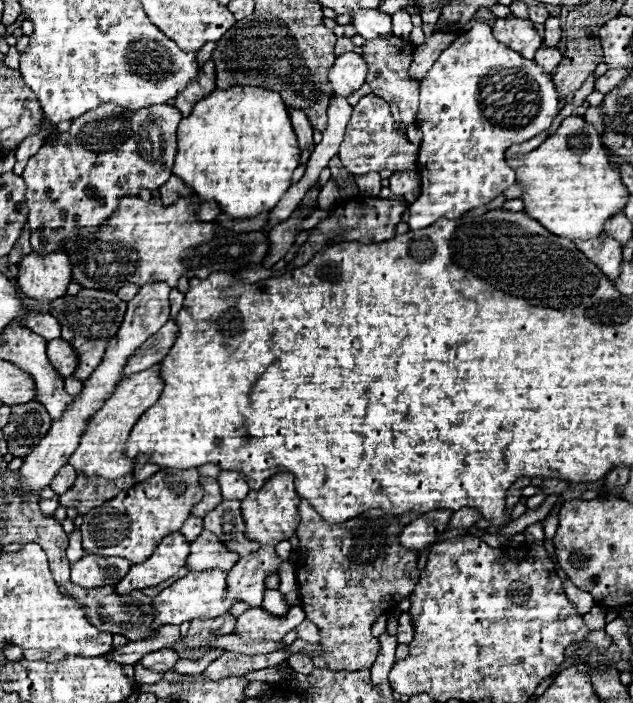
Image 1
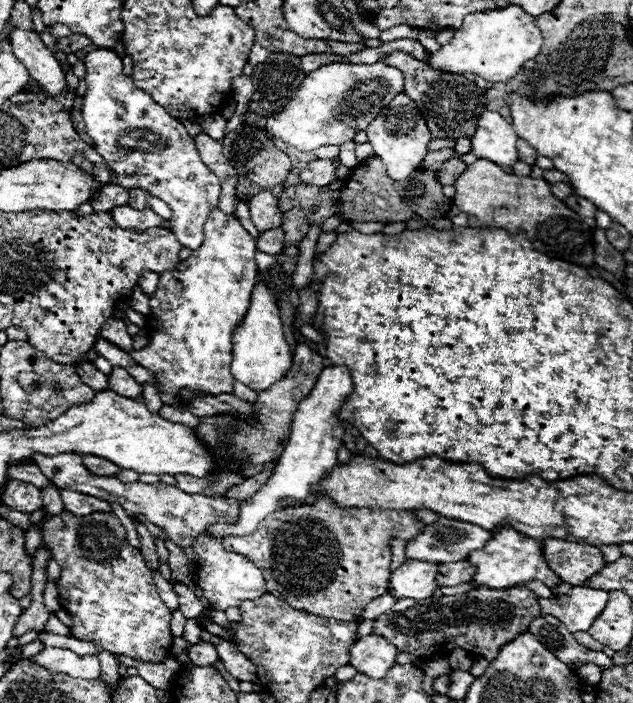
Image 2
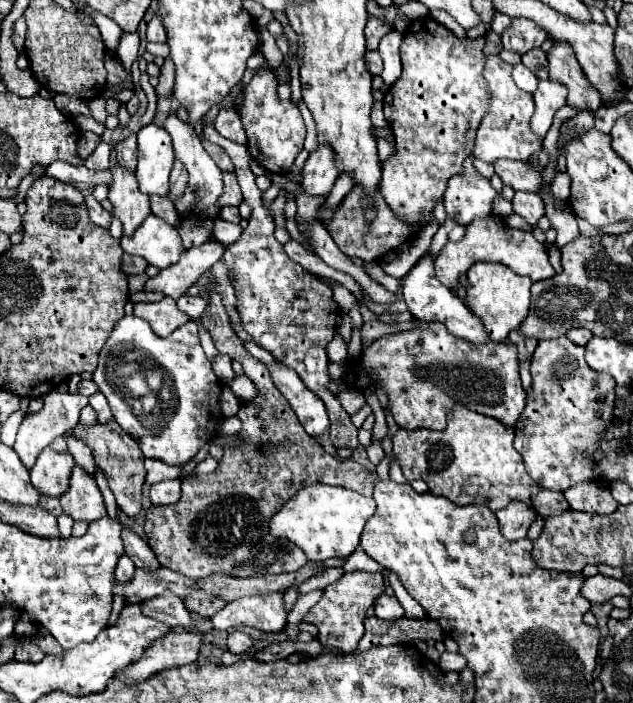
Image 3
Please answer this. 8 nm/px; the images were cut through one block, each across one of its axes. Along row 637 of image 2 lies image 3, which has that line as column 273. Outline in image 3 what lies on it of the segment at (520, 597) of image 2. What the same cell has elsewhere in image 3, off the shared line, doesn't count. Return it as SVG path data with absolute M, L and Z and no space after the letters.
M210 294L208 298L210 302L202 314L202 326L210 332L220 354L228 354L242 364L244 374L256 384L258 396L250 402L242 402L242 408L238 410L238 418L242 420L238 436L242 444L226 444L224 456L212 474L182 480L182 498L176 504L152 506L146 512L144 530L160 566L192 580L202 580L210 574L232 576L234 570L250 558L254 544L268 534L270 518L284 502L296 496L298 490L310 484L328 484L372 496L374 488L374 476L364 466L328 454L306 434L294 410L274 386L270 370L244 348L244 342L230 328L230 320L218 296Z

